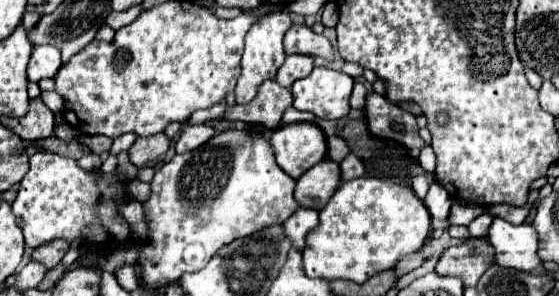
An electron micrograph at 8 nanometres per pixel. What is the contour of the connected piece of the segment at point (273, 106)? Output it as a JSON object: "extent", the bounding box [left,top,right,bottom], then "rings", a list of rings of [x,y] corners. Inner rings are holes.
{"extent":[224,80,292,130],"rings":[[[266,80],[252,102],[240,106],[228,106],[224,120],[240,120],[262,124],[270,130],[276,130],[282,124],[282,114],[292,106],[292,94],[288,88],[282,88],[276,80]]]}

